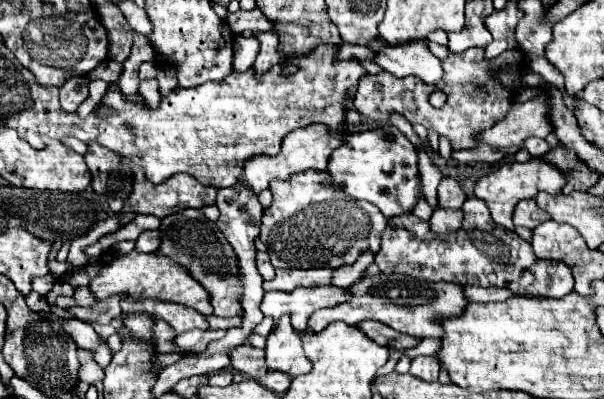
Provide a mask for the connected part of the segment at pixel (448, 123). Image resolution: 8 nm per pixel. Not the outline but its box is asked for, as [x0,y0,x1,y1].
[352,48,524,150]

